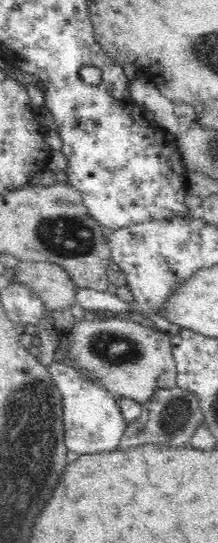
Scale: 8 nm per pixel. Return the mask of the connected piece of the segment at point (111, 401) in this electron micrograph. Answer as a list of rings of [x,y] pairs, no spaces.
[[[54,361],[47,368],[54,385],[62,394],[64,441],[67,450],[80,456],[115,451],[127,425],[120,411],[118,397],[90,377],[82,376],[80,370],[72,368],[70,364]]]

